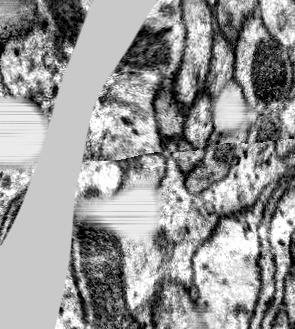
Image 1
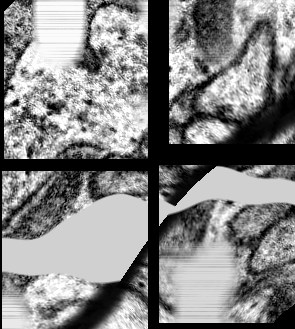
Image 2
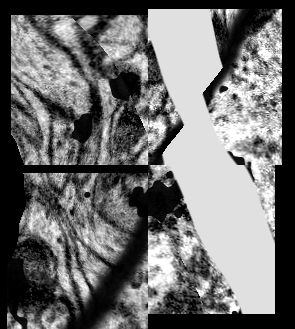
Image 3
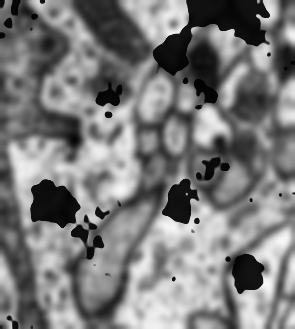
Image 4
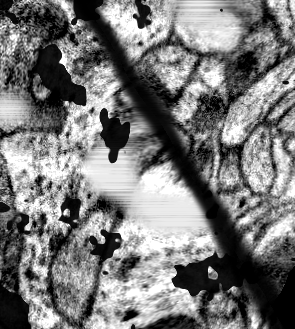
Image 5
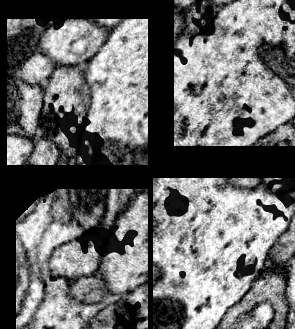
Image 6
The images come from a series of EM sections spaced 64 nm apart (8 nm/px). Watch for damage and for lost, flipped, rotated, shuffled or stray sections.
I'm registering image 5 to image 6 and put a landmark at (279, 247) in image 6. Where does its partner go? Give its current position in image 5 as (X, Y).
(118, 210)

